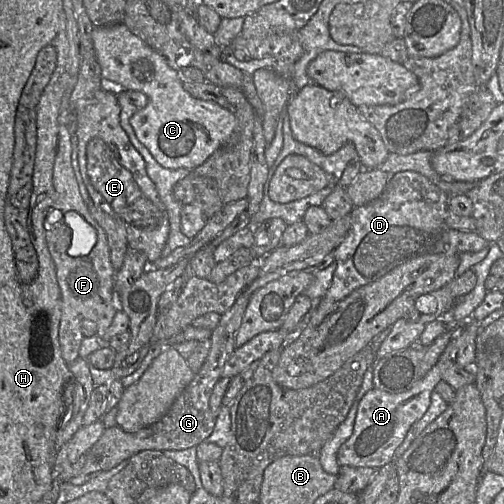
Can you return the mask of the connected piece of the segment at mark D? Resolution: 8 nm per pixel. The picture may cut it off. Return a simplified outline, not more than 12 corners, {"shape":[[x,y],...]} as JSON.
{"shape":[[418,172],[354,207],[325,299],[421,255],[489,247]]}

